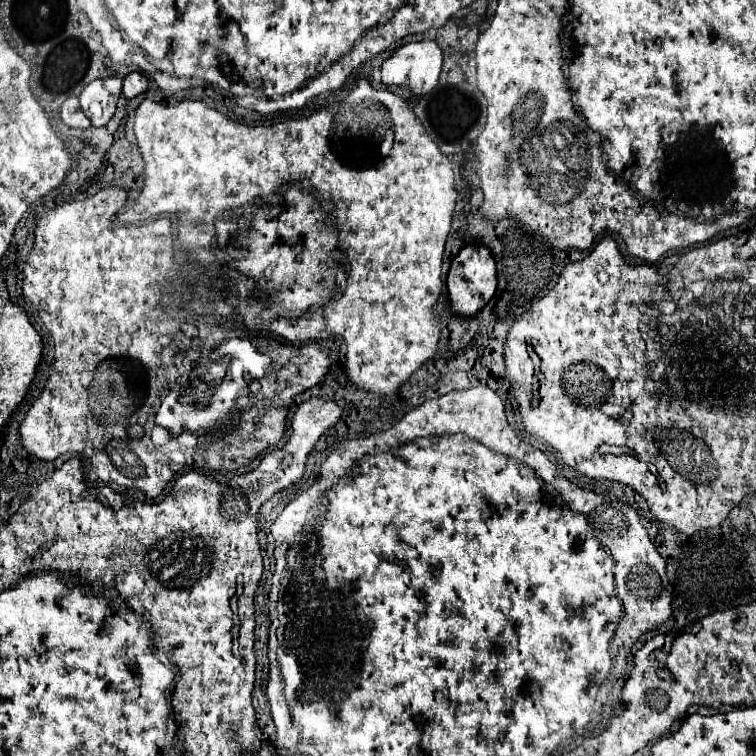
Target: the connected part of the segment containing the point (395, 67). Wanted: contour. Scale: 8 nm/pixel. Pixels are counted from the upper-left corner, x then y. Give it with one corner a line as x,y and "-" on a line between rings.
426,38
394,50
382,64
382,84
404,86
416,94
428,94
436,88
442,70
442,48

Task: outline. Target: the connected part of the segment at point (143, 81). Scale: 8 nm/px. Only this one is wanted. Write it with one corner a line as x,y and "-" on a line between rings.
130,72
130,74
124,78
124,88
122,88
122,92
124,92
126,98
134,98
134,96
146,92
146,88
148,88
148,78
146,78
142,72

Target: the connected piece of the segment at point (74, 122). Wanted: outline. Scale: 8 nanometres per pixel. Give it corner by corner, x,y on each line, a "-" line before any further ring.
68,98
64,104
62,104
62,110
60,110
60,118
66,126
72,126
72,128
90,128
90,120
86,118
86,114
82,112
80,104
78,104
78,98

